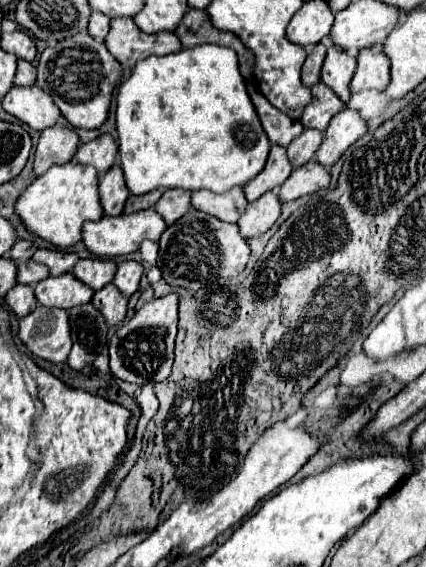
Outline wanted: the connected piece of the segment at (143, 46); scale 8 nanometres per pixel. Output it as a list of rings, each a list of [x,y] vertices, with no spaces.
[[[128,17],[110,21],[110,33],[104,43],[122,67],[134,67],[148,55],[170,55],[182,49],[174,33],[160,31],[156,35],[146,35]]]

